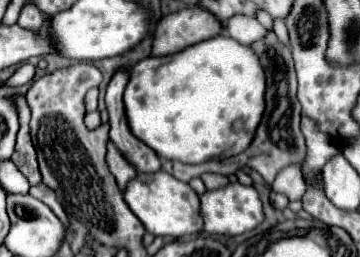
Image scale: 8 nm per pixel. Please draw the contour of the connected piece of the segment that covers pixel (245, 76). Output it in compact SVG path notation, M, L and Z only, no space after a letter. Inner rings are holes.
M218 34L176 54L146 58L144 62L144 68L132 74L128 94L124 92L124 106L134 136L146 142L160 158L178 160L182 164L202 164L216 158L230 158L250 146L258 120L262 118L266 90L262 66L258 66L258 58L254 58L250 46L236 42L228 34ZM234 122L242 122L242 128L236 130Z

